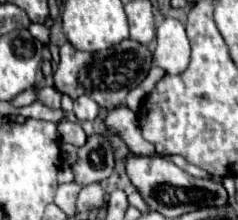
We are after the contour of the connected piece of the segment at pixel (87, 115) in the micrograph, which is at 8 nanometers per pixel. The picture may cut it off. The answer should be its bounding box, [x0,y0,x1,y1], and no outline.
[74,95,98,121]

